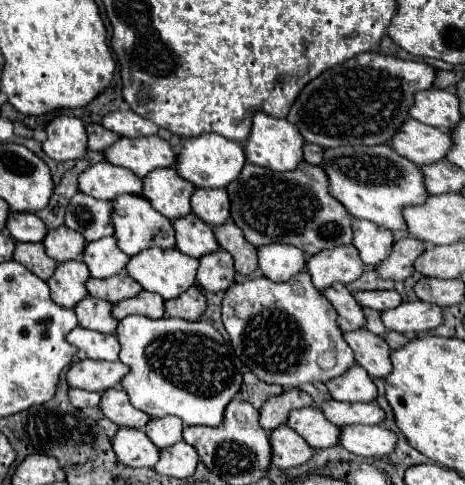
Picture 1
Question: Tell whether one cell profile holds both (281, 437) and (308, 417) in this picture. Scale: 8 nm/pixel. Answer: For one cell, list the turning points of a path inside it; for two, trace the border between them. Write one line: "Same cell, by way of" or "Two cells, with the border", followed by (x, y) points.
Two cells, with the border (288, 424), (290, 428), (293, 428), (293, 431), (298, 432), (315, 449)

